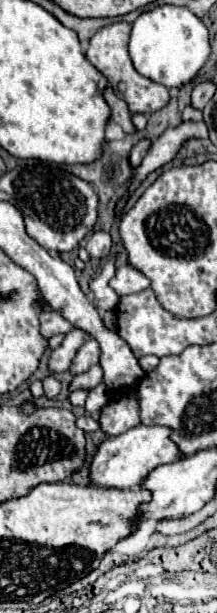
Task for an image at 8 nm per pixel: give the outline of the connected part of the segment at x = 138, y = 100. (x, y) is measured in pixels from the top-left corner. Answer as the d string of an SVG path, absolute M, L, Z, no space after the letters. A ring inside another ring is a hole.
M113 23L107 25L103 29L99 29L93 37L91 37L91 45L87 49L87 59L105 75L107 83L113 87L115 95L121 97L131 113L143 113L143 115L151 115L155 111L159 111L161 107L165 107L169 103L169 89L165 85L159 85L143 75L139 75L129 59L127 53L127 43L129 43L129 33L131 33L131 25L129 23Z

